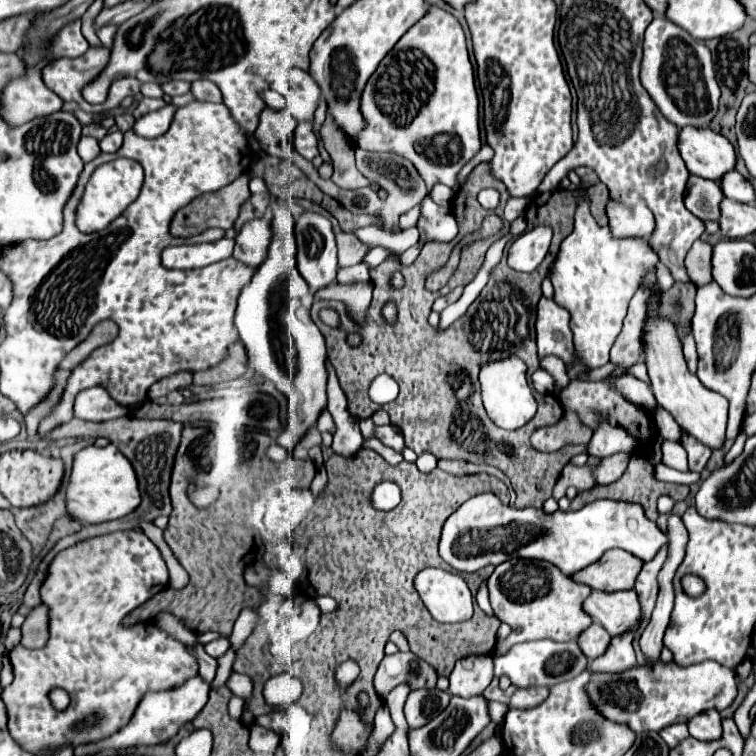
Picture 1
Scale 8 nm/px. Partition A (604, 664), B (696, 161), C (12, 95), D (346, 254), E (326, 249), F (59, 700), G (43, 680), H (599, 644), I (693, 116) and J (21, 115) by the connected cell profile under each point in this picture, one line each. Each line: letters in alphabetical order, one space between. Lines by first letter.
A
B
C J
D
E
F
G
H
I

